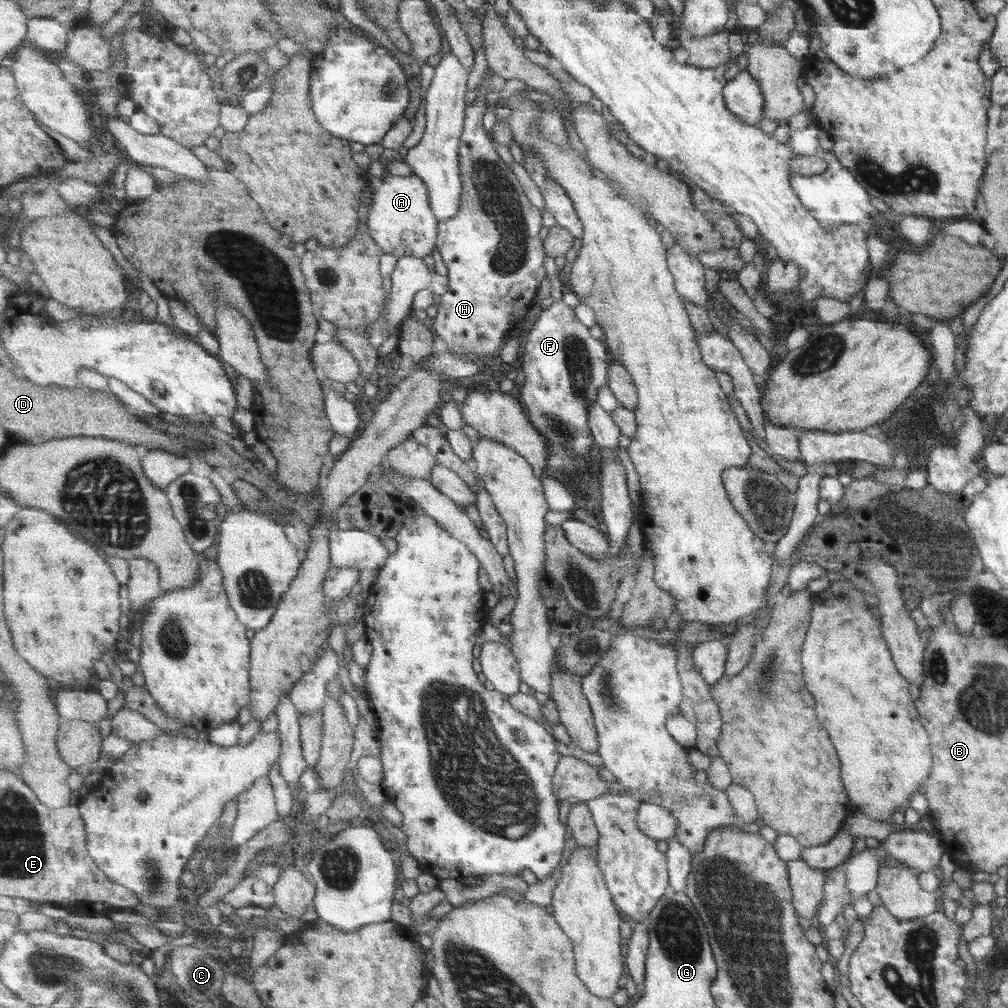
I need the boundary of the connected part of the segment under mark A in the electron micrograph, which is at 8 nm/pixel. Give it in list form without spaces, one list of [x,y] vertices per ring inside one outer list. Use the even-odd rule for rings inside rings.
[[[389,172],[381,177],[379,189],[373,189],[371,211],[367,226],[384,254],[399,258],[411,256],[419,259],[433,254],[438,247],[439,220],[431,210],[429,192],[423,180],[414,174],[393,176]]]

